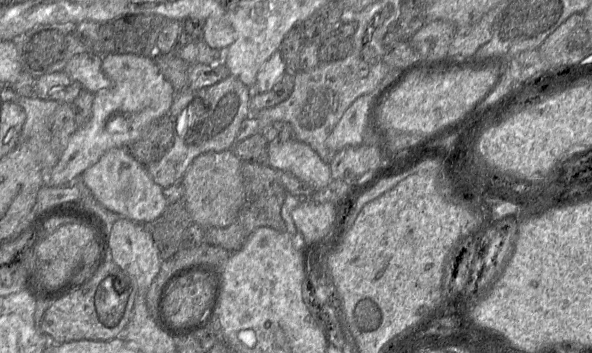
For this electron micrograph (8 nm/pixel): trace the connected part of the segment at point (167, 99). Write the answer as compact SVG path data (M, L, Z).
M106 54L102 60L102 71L111 80L110 87L94 94L90 120L74 132L57 164L43 174L44 186L75 183L105 152L112 148L128 148L146 135L155 120L169 113L176 91L152 56Z

